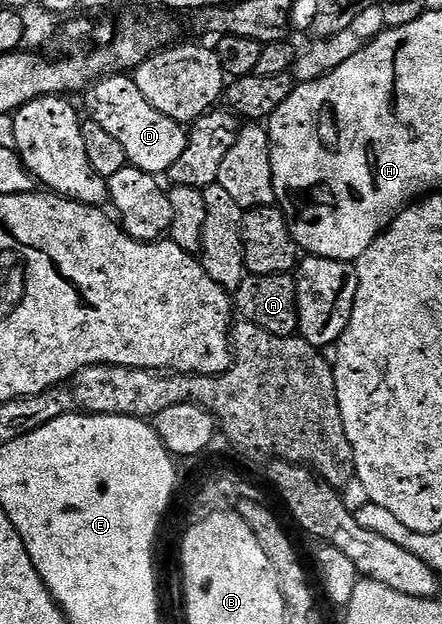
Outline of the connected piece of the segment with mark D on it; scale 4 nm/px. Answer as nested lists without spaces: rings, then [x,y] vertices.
[[[129,75],[103,76],[85,89],[85,96],[85,115],[100,122],[100,126],[104,126],[104,130],[108,130],[112,138],[120,141],[130,166],[148,173],[166,174],[169,173],[172,162],[176,162],[180,154],[184,154],[188,139],[187,129],[168,118],[168,114],[160,114],[156,106],[149,104],[148,98],[140,94],[140,86],[136,86],[136,82]]]

